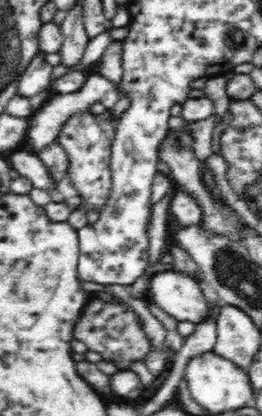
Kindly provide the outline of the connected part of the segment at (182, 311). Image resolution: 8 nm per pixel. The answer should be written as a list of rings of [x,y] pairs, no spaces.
[[[165,270],[150,277],[148,299],[178,322],[201,324],[208,320],[211,307],[201,286],[179,271]]]

